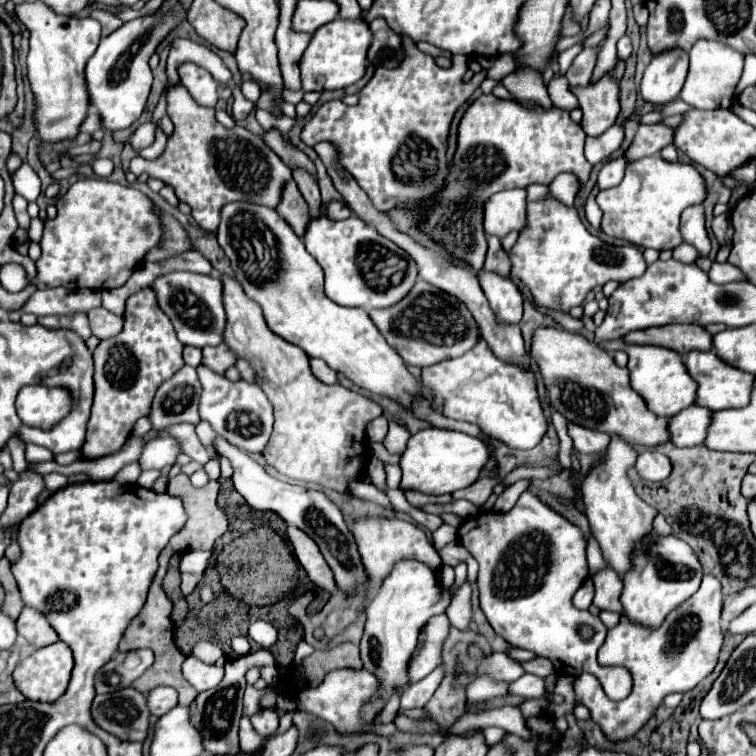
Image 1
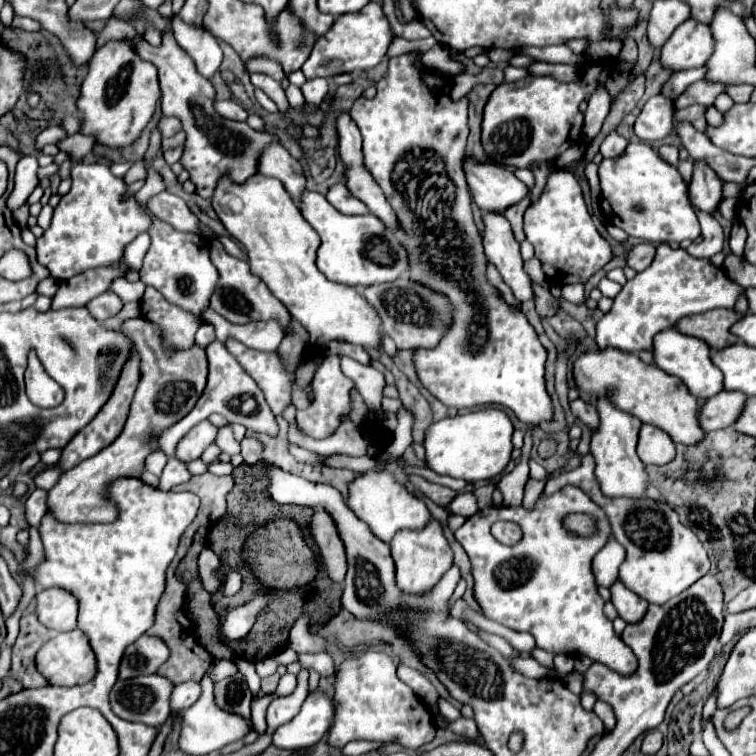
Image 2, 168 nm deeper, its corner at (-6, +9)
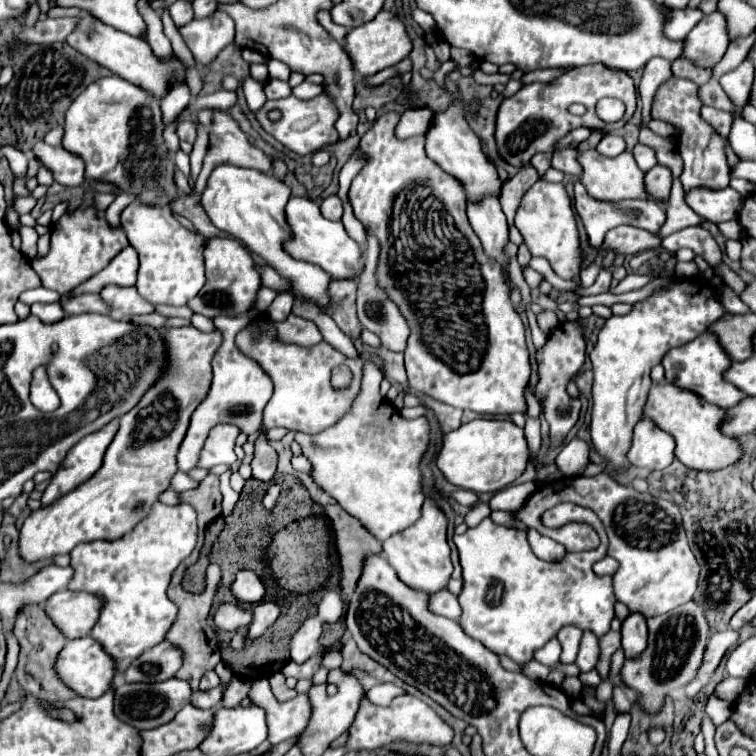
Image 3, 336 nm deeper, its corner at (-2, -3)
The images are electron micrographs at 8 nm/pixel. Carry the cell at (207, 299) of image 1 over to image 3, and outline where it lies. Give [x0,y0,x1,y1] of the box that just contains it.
[121,204,205,306]

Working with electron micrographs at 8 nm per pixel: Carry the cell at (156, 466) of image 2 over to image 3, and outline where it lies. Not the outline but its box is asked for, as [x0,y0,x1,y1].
[171,472,199,492]

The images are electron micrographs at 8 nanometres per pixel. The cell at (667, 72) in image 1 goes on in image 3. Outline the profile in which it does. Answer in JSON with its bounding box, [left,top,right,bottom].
[683,12,731,68]

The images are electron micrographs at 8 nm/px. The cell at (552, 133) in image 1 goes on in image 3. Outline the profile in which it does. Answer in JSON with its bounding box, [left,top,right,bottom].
[495,64,637,166]

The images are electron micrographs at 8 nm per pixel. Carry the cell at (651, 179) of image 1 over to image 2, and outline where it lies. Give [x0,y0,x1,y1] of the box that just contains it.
[599,142,699,242]

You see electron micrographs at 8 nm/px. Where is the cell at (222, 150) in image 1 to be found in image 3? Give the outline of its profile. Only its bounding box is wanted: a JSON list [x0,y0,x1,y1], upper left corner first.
[67,12,185,98]

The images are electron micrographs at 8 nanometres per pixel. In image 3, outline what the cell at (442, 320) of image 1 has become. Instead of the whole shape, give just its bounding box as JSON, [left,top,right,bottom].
[357,236,409,352]

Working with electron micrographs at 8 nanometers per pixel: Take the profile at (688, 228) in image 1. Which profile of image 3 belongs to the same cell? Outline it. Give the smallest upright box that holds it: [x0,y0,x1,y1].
[651,76,731,190]

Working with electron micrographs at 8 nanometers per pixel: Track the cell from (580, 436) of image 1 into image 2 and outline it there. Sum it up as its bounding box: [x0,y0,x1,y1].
[571,400,599,432]

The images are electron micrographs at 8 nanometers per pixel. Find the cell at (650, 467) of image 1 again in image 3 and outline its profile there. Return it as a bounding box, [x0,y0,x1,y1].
[627,416,675,470]

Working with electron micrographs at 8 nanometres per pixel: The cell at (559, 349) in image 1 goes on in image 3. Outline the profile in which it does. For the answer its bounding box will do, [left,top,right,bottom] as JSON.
[643,384,743,472]

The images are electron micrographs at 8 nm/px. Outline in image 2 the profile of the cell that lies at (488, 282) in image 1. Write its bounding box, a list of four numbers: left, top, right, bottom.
[483,214,535,302]

